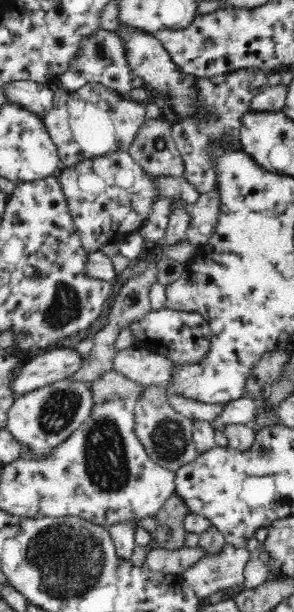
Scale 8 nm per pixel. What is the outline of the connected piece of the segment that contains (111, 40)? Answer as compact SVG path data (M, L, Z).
M101 29L80 39L80 49L72 57L70 69L63 73L58 82L61 87L72 92L86 84L102 84L104 88L127 99L132 89L145 87L143 79L134 74L126 62L126 48L122 38L116 34L116 31Z

